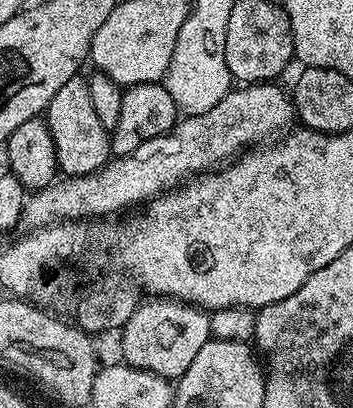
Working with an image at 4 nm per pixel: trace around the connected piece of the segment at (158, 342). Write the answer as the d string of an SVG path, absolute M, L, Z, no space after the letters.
M148 298L137 304L119 336L123 363L131 368L153 372L172 382L186 374L198 350L213 339L212 321L209 313L195 304L185 304L183 300Z

